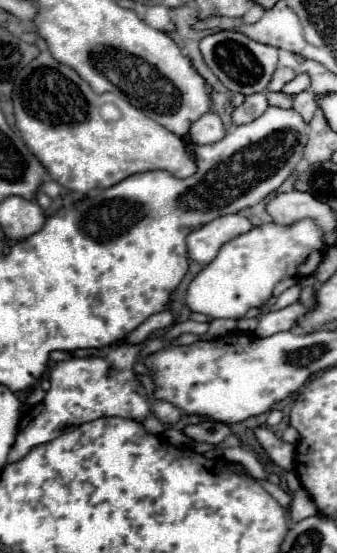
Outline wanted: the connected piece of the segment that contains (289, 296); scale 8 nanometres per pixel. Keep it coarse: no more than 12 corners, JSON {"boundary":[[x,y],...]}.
{"boundary":[[290,286],[284,290],[278,298],[276,304],[261,308],[256,319],[270,311],[290,306],[292,302],[298,300],[302,288]]}

